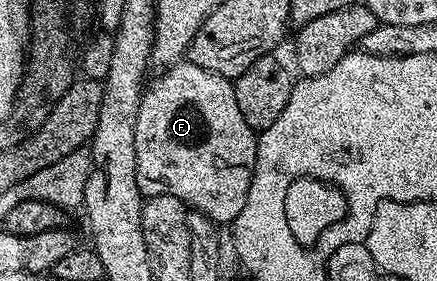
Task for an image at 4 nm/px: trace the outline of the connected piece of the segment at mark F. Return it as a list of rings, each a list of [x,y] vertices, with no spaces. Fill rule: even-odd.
[[[183,58],[177,64],[171,64],[169,68],[158,74],[154,81],[152,80],[149,81],[148,87],[142,93],[140,110],[136,118],[136,182],[138,189],[146,198],[152,196],[180,198],[183,204],[202,212],[208,219],[214,221],[215,225],[233,225],[235,218],[240,214],[240,210],[244,210],[246,205],[248,190],[252,186],[252,178],[254,177],[256,150],[258,149],[258,136],[255,129],[250,128],[248,122],[244,122],[244,114],[240,114],[240,106],[236,102],[234,80],[229,76],[216,74],[212,70],[204,70],[204,66],[196,66],[189,58]]]

